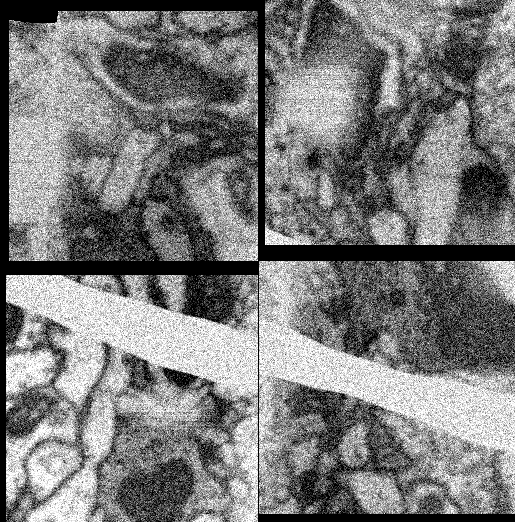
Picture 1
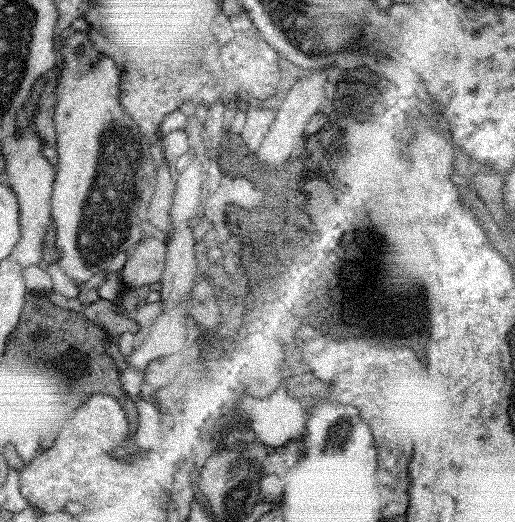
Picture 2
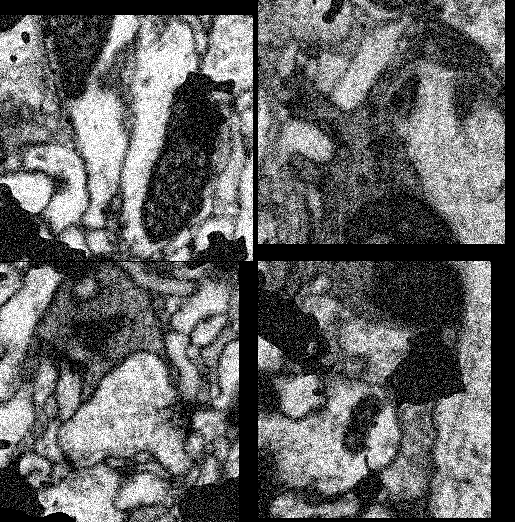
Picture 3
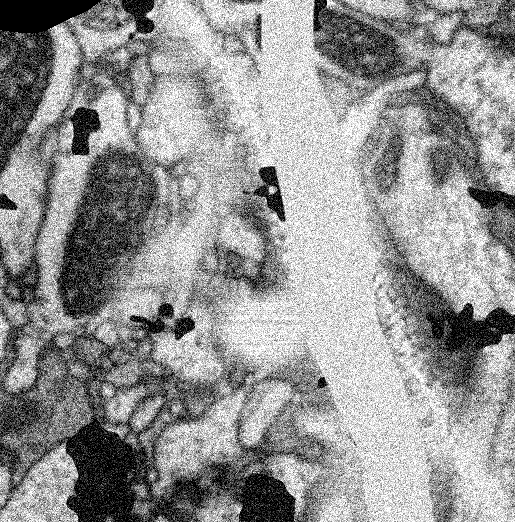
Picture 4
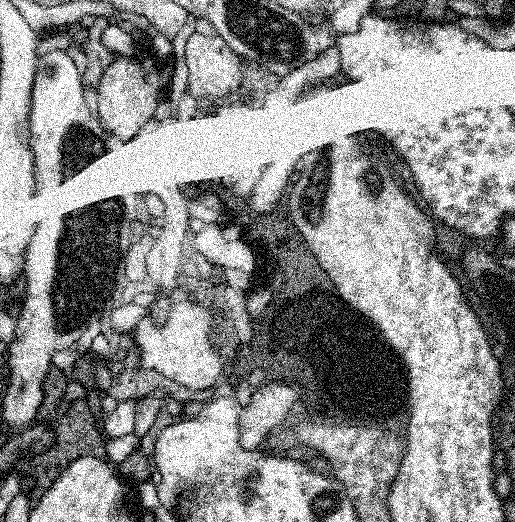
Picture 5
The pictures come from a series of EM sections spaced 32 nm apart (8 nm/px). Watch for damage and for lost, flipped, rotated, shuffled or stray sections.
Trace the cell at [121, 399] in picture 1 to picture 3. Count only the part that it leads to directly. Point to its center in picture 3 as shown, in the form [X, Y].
[101, 248]

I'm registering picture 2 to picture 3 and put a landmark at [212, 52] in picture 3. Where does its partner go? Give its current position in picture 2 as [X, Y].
[133, 78]

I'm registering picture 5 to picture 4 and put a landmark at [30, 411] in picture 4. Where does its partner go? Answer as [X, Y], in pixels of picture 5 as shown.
[38, 434]

